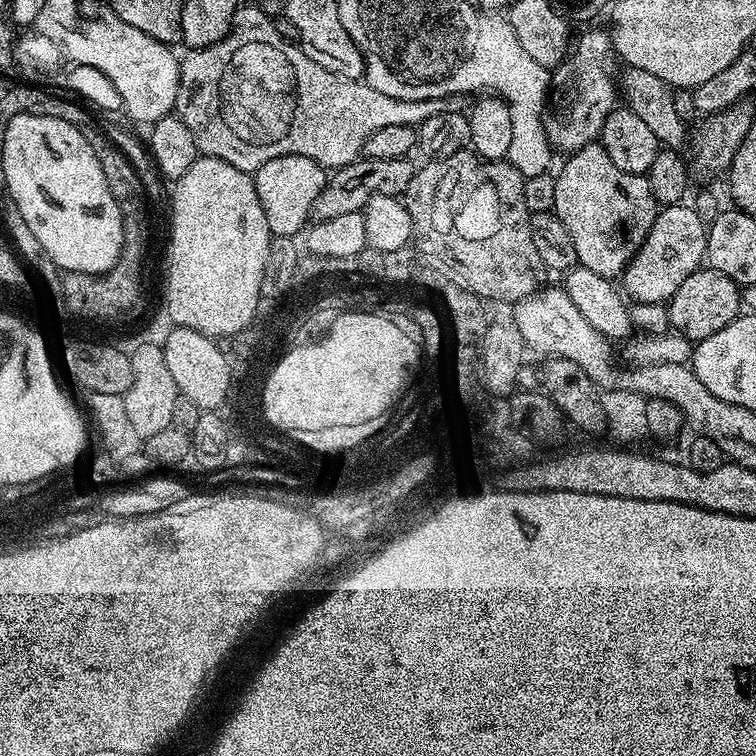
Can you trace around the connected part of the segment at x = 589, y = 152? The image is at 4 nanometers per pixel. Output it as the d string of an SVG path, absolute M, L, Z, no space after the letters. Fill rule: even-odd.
M593 142L565 160L568 161L561 166L560 173L556 172L554 176L556 185L553 206L557 218L562 222L562 226L566 226L570 239L574 241L578 264L586 270L594 270L594 274L609 278L619 277L636 256L636 251L654 226L658 211L654 190L647 175L626 174L626 170L618 170L603 143Z

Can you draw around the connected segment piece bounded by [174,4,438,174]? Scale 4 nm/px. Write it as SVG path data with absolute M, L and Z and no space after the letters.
M252 4L246 5L245 8L244 5L237 7L232 19L232 29L224 38L211 44L209 48L198 48L187 54L189 56L183 57L180 65L180 92L176 95L175 115L179 116L182 122L186 122L186 126L190 126L190 132L194 134L196 150L200 156L213 156L219 160L225 160L230 162L230 166L249 174L254 174L262 166L266 166L266 162L270 162L270 158L278 158L279 156L305 156L318 162L326 170L344 168L348 164L353 164L355 160L361 159L370 134L374 134L376 130L382 130L382 126L402 126L403 124L418 126L423 120L430 118L438 111L438 104L435 100L423 100L422 102L395 100L390 98L388 94L382 94L382 90L374 90L363 79L346 80L344 77L336 76L330 70L318 66L318 62L311 60L304 53L303 48L297 46L293 41L282 39L275 32L271 15L267 16L262 9L255 8Z

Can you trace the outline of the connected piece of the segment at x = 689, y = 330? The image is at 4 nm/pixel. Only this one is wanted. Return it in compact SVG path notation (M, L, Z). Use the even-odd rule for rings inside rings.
M701 266L697 268L667 301L668 323L673 333L679 333L688 340L699 342L718 334L722 326L734 322L742 312L742 292L734 281L718 270Z

